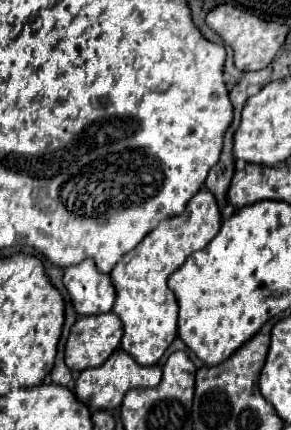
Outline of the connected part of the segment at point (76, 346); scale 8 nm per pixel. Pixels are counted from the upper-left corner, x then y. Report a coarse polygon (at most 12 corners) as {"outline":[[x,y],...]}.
{"outline":[[116,313],[78,317],[66,365],[104,363],[122,341]]}

